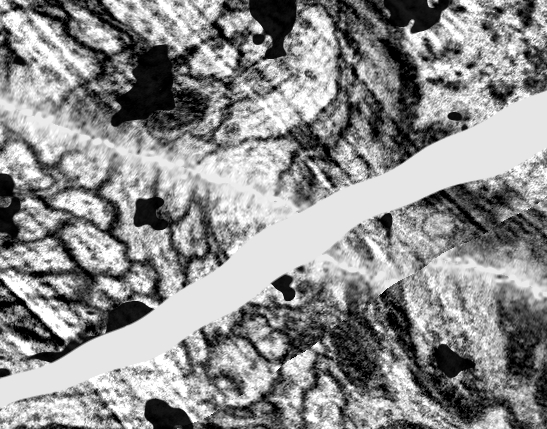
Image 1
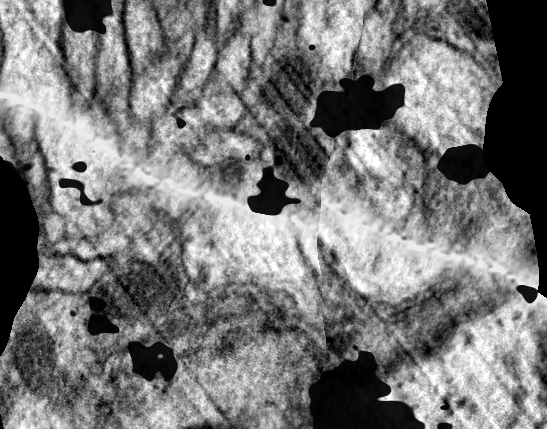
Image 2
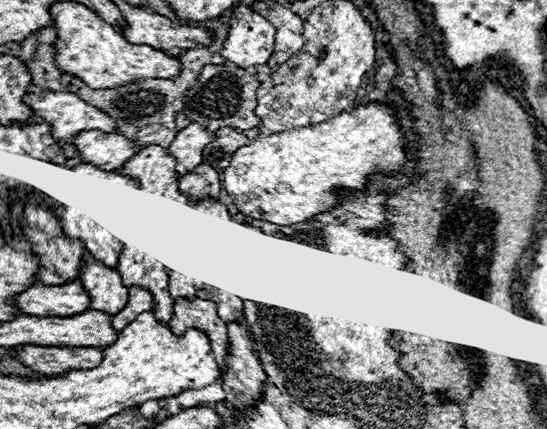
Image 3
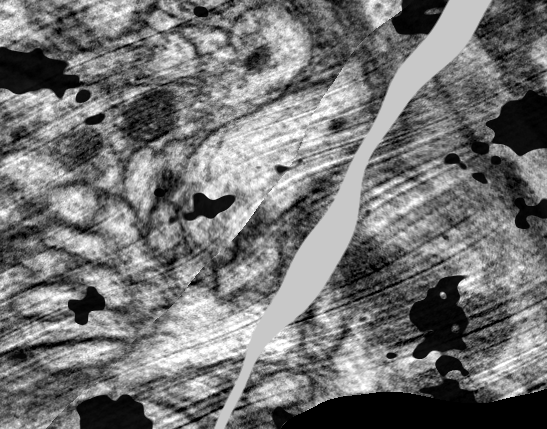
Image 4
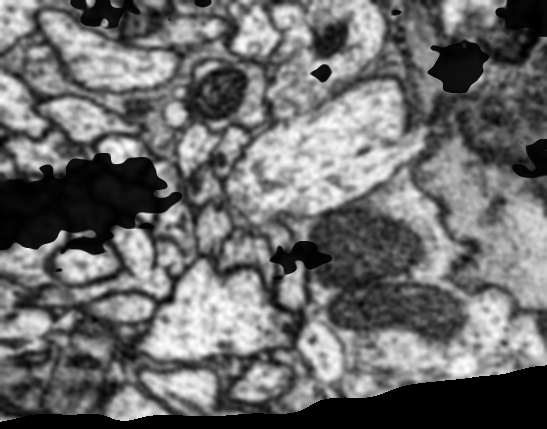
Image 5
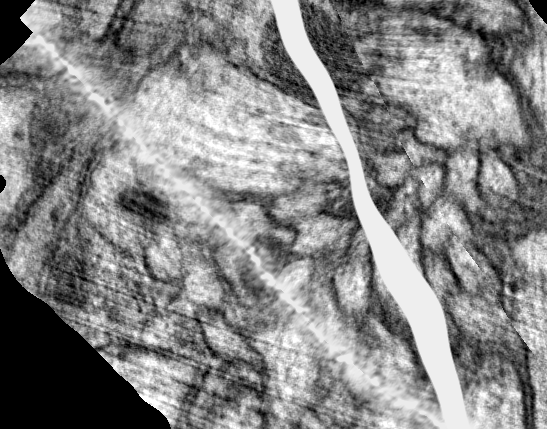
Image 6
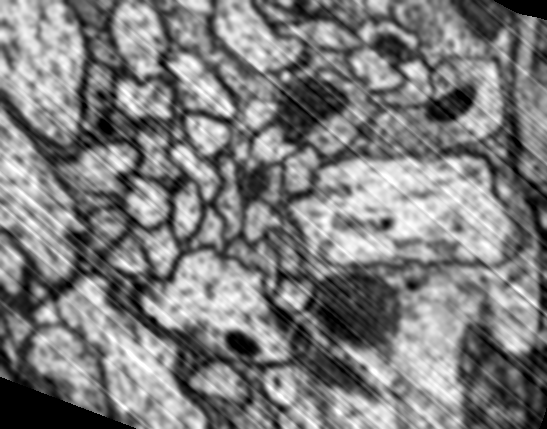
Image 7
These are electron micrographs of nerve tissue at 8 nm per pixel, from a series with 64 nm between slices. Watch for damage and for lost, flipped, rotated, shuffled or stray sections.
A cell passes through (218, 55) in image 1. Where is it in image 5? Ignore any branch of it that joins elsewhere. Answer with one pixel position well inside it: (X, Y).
(253, 36)

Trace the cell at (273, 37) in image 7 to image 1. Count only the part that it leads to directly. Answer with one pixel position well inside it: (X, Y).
(46, 63)

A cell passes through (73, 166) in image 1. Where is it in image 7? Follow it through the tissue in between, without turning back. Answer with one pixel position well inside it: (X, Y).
(209, 136)

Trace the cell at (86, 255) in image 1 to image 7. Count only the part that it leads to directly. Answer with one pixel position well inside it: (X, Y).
(187, 213)

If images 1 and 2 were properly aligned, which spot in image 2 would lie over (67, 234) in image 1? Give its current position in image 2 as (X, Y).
(168, 49)

